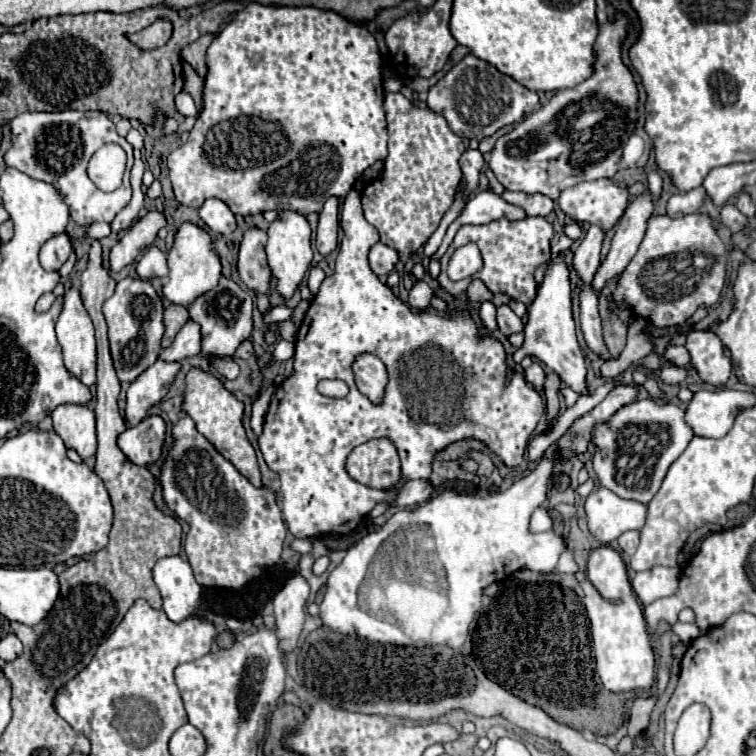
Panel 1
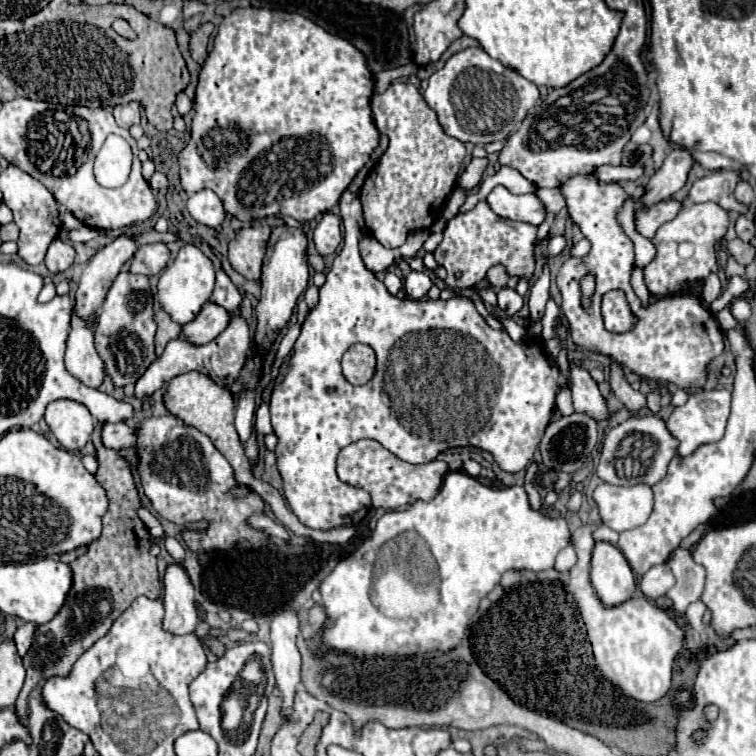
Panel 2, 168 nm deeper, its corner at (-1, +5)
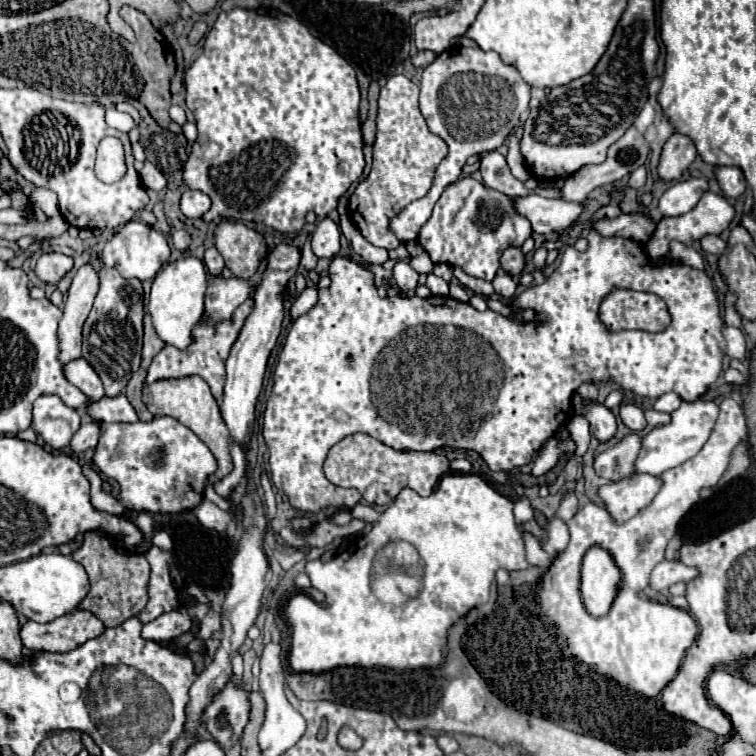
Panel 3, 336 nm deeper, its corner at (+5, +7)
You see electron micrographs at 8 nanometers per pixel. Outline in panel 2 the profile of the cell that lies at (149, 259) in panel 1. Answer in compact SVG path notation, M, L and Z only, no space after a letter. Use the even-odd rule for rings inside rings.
M163 242L139 246L139 250L135 252L135 256L131 260L131 272L145 274L145 276L159 274L167 266L169 256L171 256L169 248Z

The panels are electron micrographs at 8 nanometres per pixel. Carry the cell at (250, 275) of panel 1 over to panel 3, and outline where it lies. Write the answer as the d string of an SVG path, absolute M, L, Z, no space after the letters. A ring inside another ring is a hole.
M223 220L215 228L215 246L221 252L225 266L237 278L251 278L257 272L257 266L269 248L263 246L263 236L243 222Z

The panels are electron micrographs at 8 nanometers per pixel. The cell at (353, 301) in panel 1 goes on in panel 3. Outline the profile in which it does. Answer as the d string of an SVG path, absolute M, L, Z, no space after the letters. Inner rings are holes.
M595 230L589 232L589 248L585 252L579 250L563 250L561 260L557 264L557 268L547 276L547 280L539 286L531 286L525 292L521 292L519 296L513 298L513 302L507 302L507 306L511 308L513 316L503 316L499 312L493 310L485 310L479 312L475 310L471 304L463 304L457 302L453 298L443 298L443 296L431 296L431 298L409 298L409 296L389 296L389 298L379 298L377 296L377 288L373 284L373 274L371 270L355 264L349 258L341 258L335 256L331 266L329 266L329 276L331 276L331 286L327 290L319 290L319 302L303 316L299 316L285 340L285 346L279 354L279 362L273 374L273 390L271 396L267 400L267 408L265 408L265 424L263 424L263 436L269 448L269 468L271 468L271 478L273 484L283 490L289 496L289 502L295 506L295 510L303 512L291 518L291 528L295 532L311 532L315 520L309 514L317 514L329 506L345 506L345 508L353 508L359 500L361 494L357 490L351 488L337 488L335 484L331 484L325 474L323 474L323 462L325 456L329 452L329 448L333 444L337 444L341 438L345 438L347 434L355 434L355 432L365 432L377 440L381 440L383 444L395 448L395 450L413 450L413 452L431 452L443 446L449 448L463 448L463 450L475 450L489 466L489 470L511 470L517 466L525 466L529 464L535 454L539 452L539 448L545 444L545 440L549 440L555 432L559 432L571 418L571 394L577 392L577 388L583 382L615 382L621 390L629 390L635 392L637 396L643 398L659 398L661 394L667 392L675 392L681 396L681 400L685 402L693 402L697 398L701 398L709 384L713 384L719 374L723 372L723 356L727 354L729 358L735 358L739 362L743 362L747 358L747 348L745 348L745 336L739 328L729 328L725 330L723 318L721 318L721 310L719 310L719 300L717 294L713 290L713 282L711 278L703 272L703 270L695 270L683 264L653 264L645 252L645 246L641 242L629 240L629 238L603 238L599 236ZM617 288L625 288L625 290L639 290L639 292L657 292L657 296L661 300L665 300L665 304L669 306L669 314L675 314L675 320L671 322L671 326L663 332L641 332L641 330L621 330L621 332L611 332L605 328L605 324L599 320L599 306L603 302L603 298L607 298L613 290ZM521 308L531 308L535 312L535 318L529 322L521 322L515 318L515 312Z

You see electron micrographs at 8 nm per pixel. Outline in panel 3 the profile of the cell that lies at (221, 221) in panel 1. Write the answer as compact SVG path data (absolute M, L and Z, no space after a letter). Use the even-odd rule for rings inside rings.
M187 190L181 196L181 212L187 218L201 218L211 208L211 200L207 194L199 190Z

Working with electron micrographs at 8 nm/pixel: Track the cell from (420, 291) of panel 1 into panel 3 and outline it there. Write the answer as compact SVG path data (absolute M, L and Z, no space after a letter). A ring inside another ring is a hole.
M397 262L395 264L395 268L393 268L393 282L401 290L415 290L417 288L417 280L419 280L419 274L407 262Z

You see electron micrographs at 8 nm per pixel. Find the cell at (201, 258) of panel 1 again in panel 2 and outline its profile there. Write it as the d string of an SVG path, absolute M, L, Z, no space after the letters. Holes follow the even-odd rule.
M183 244L175 260L165 268L165 272L159 278L159 284L157 284L159 302L163 310L167 310L175 322L187 324L197 316L201 306L211 298L213 286L215 286L213 262L195 244Z

